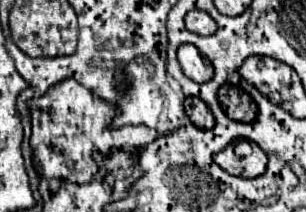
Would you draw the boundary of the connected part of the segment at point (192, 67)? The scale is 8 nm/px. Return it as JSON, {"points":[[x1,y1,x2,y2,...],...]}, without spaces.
{"points":[[183,43,179,49,177,49,177,61,183,69,183,73,193,79,195,83,205,83,211,79,211,73,213,73,213,67,211,63,199,53,199,49,191,43]]}

